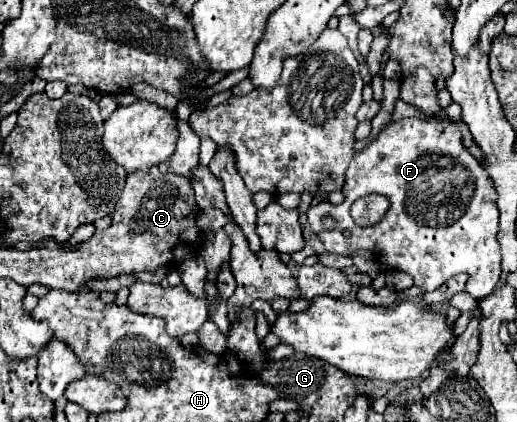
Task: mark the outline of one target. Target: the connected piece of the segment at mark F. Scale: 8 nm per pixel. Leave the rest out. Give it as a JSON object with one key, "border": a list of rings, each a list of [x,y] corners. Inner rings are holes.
{"border":[[[417,68],[411,78],[403,78],[401,84],[401,96],[407,96],[407,102],[423,108],[425,112],[435,112],[431,120],[421,118],[403,118],[393,120],[381,132],[367,140],[367,144],[361,150],[355,150],[353,160],[347,168],[347,180],[343,186],[345,200],[341,204],[331,204],[329,200],[323,200],[321,204],[315,204],[309,208],[307,218],[311,230],[319,236],[327,252],[341,254],[353,258],[355,252],[367,250],[371,252],[381,264],[385,264],[391,270],[405,272],[413,278],[415,286],[419,286],[423,292],[437,290],[445,280],[449,280],[455,274],[469,274],[477,284],[469,284],[469,294],[475,300],[481,300],[485,294],[491,294],[495,288],[499,276],[501,276],[501,250],[497,244],[497,226],[499,226],[499,210],[495,206],[495,190],[491,186],[489,176],[479,166],[477,158],[473,158],[467,148],[461,144],[461,132],[457,130],[455,122],[449,120],[443,110],[437,104],[437,88],[435,80],[425,68]],[[365,194],[383,194],[391,202],[391,210],[375,224],[361,228],[357,226],[351,216],[349,208],[351,204],[365,196]],[[329,214],[337,220],[335,230],[323,230],[321,218]],[[349,230],[345,236],[343,232]]]}

